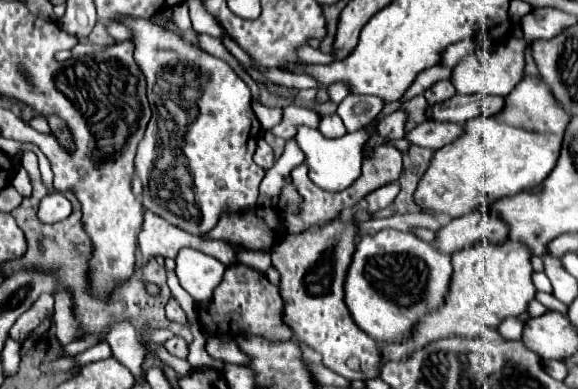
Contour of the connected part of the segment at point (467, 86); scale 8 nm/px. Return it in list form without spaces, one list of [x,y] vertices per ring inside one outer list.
[[[509,38],[501,44],[493,54],[471,54],[469,58],[461,60],[453,68],[453,86],[459,94],[491,94],[491,96],[507,96],[525,76],[525,40]]]

